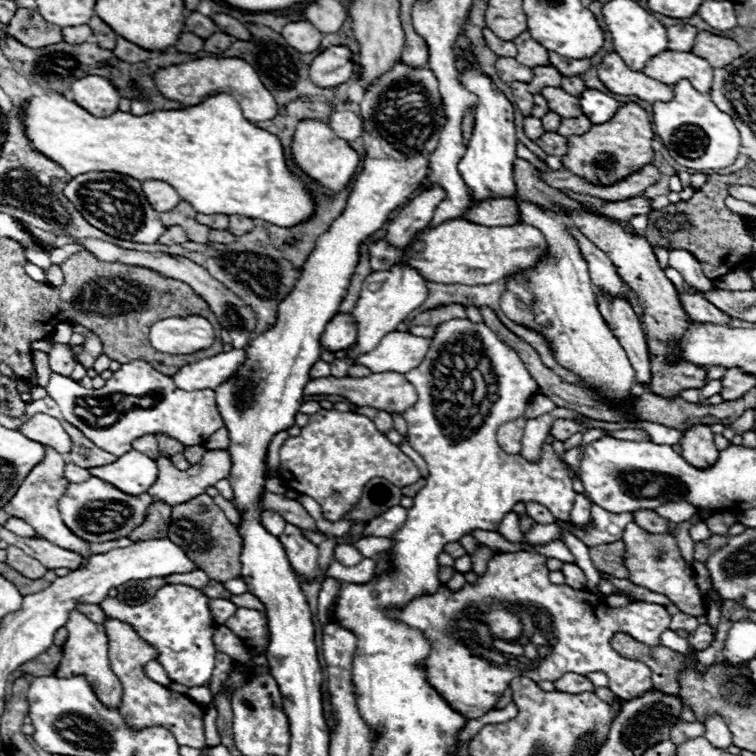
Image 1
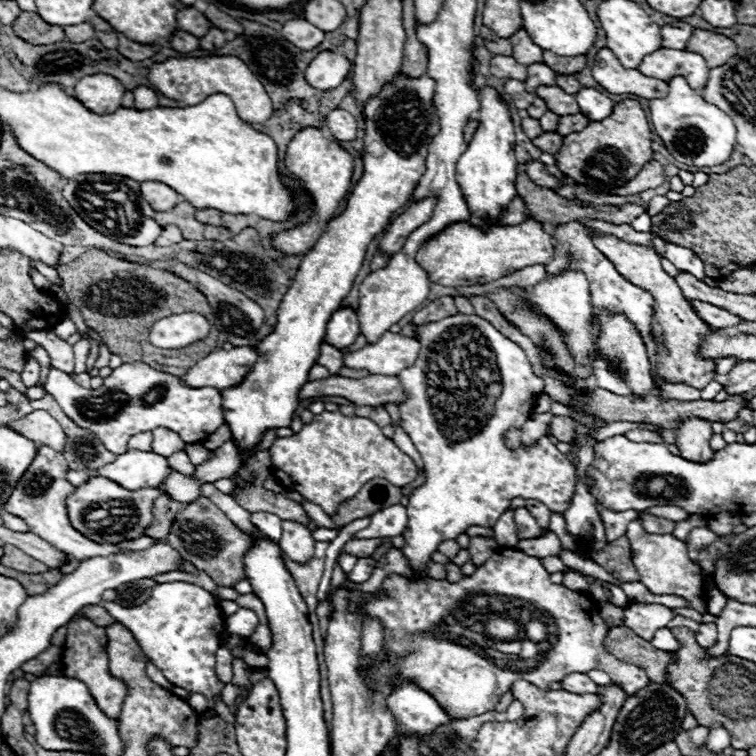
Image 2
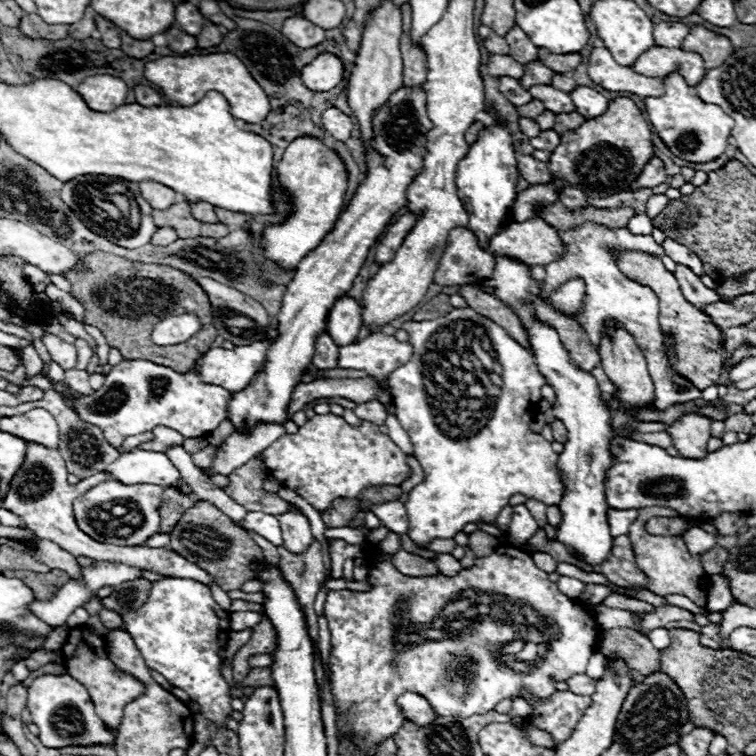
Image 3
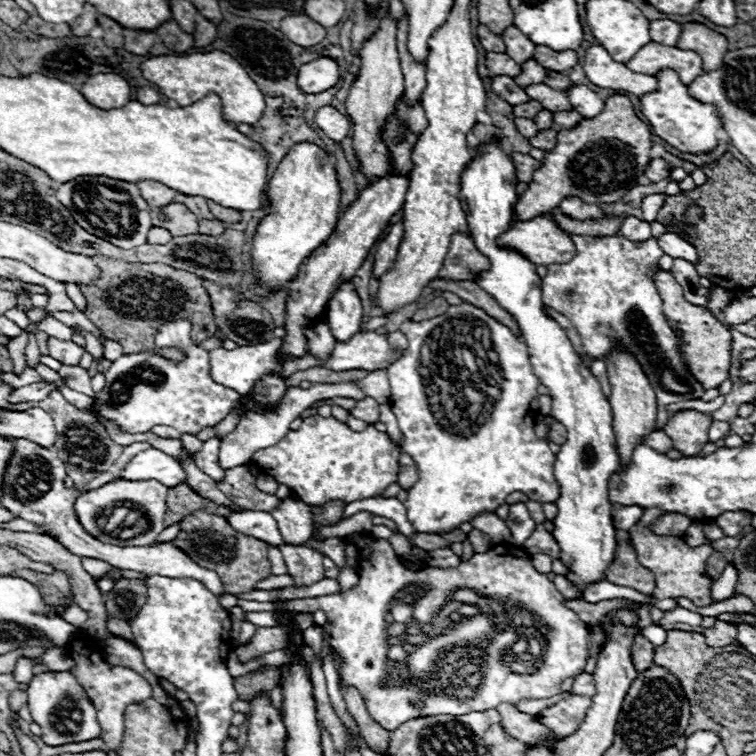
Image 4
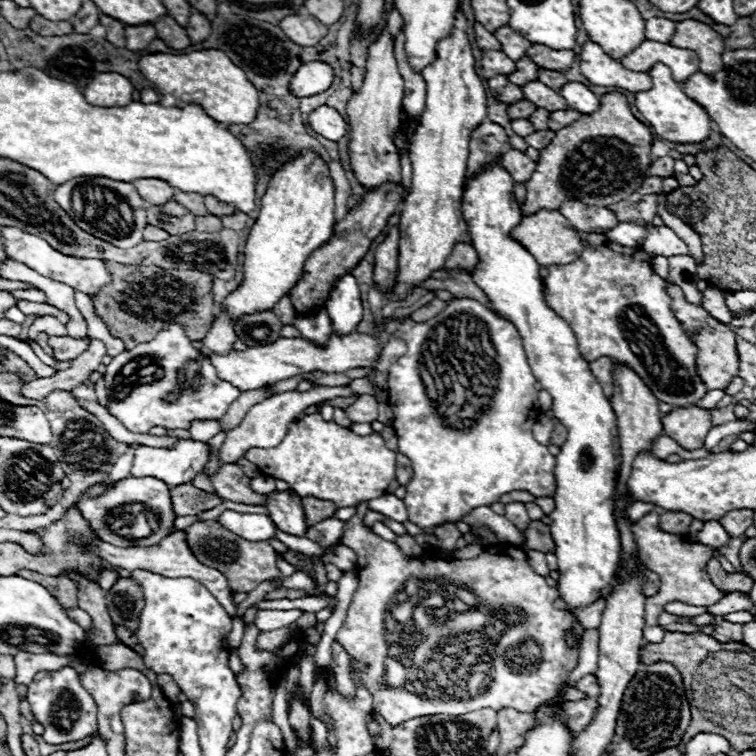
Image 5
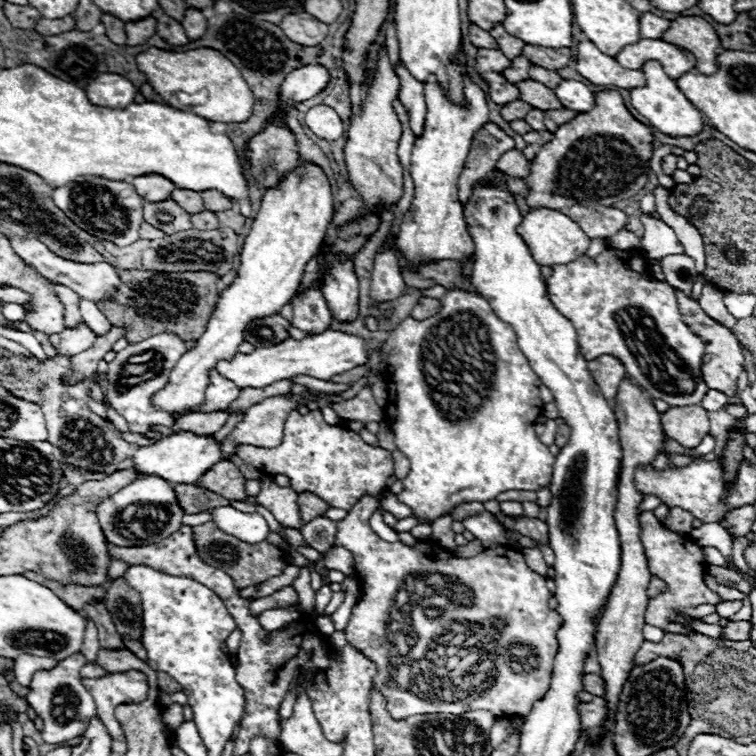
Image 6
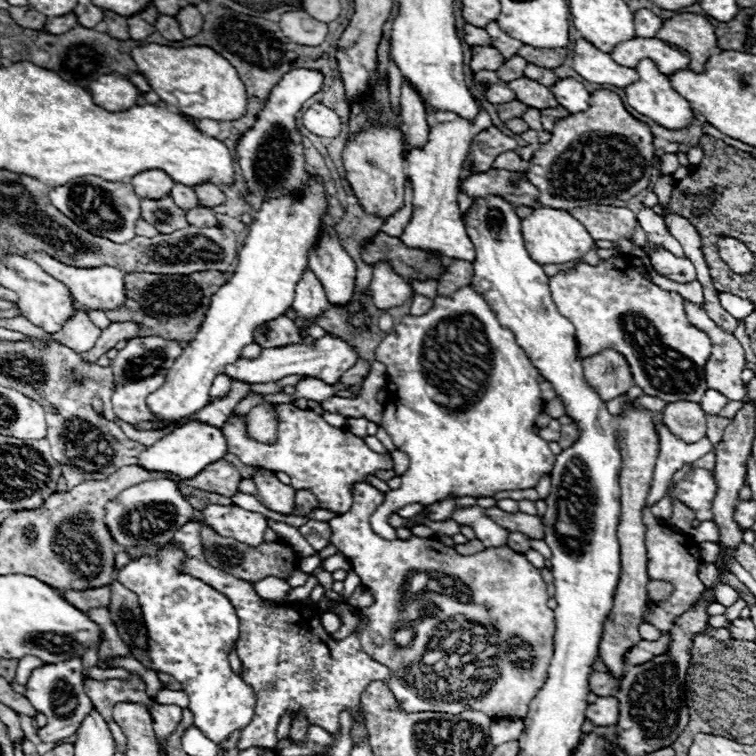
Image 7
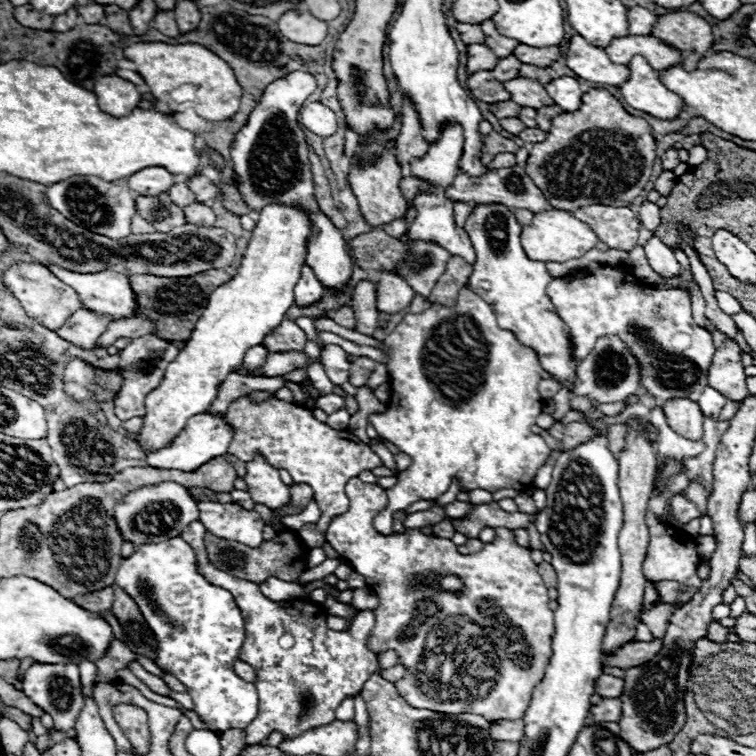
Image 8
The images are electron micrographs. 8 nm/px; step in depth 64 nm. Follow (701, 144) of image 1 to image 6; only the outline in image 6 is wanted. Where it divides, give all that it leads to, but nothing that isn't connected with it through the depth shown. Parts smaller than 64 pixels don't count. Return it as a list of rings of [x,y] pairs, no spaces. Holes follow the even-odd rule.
[[[648,60],[642,66],[642,74],[646,76],[646,86],[630,90],[630,104],[644,118],[648,118],[654,128],[658,128],[664,134],[670,134],[670,136],[694,136],[694,134],[698,134],[702,130],[700,110],[694,108],[694,104],[678,90],[676,82],[666,76],[664,68],[658,62]]]

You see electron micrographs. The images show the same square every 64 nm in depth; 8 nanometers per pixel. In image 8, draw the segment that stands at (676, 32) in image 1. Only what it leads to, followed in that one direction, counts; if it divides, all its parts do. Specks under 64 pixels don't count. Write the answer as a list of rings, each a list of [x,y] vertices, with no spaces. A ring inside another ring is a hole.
[[[634,6],[628,8],[628,20],[630,20],[630,34],[640,36],[640,34],[650,34],[656,16],[642,6]]]

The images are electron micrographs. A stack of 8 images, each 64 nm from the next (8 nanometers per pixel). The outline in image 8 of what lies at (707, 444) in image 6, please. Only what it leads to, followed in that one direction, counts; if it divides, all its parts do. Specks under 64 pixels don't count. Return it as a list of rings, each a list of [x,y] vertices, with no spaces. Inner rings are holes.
[[[660,406],[652,408],[648,418],[652,420],[652,424],[658,430],[658,454],[660,456],[676,456],[678,460],[686,460],[690,456],[696,456],[698,452],[704,450],[702,442],[690,442],[686,438],[682,438],[680,434],[672,432],[664,420],[664,412]]]

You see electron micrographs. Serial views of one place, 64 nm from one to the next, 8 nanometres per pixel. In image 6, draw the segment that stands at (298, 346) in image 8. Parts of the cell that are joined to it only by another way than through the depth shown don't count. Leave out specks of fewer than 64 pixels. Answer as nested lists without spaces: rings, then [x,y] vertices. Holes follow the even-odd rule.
[[[280,314],[262,318],[262,320],[254,320],[248,328],[246,342],[254,344],[256,348],[258,346],[274,346],[274,344],[290,338],[290,334],[288,334],[290,328],[292,328],[292,324],[286,318],[282,318]]]

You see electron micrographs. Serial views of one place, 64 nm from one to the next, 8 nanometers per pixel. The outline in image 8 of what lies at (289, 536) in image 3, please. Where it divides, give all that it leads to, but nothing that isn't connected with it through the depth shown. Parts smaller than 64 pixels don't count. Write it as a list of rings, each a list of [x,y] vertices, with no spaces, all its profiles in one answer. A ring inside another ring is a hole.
[[[254,456],[254,460],[246,462],[244,482],[248,486],[248,494],[254,502],[266,504],[268,508],[280,508],[290,500],[288,486],[280,480],[280,474],[274,466],[266,464],[262,456]]]

